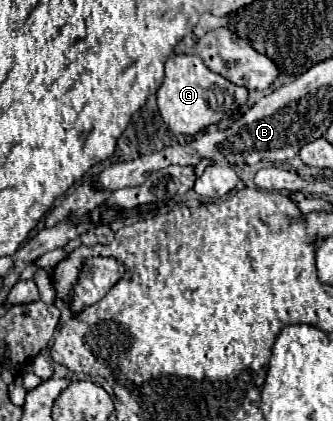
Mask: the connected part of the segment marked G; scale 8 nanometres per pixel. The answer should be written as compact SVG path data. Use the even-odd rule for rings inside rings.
M173 53L165 63L165 81L157 91L157 105L163 121L173 133L195 135L207 125L235 115L239 107L247 101L247 95L249 91L245 87L233 85L225 77L207 69L201 57L187 53Z

